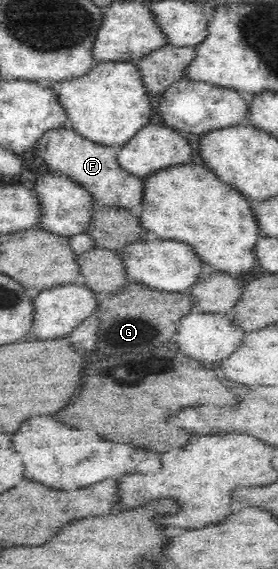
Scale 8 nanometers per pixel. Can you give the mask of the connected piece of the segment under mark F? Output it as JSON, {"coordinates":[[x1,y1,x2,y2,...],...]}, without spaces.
{"coordinates":[[63,125,45,131,35,141,33,148,39,157,45,159,51,171,69,176,76,184,83,187,83,190,91,194,92,201,95,201,94,207,117,205,130,210,135,205,142,205,144,180,127,173,117,164,115,157,118,149,116,147,89,142,71,127]]}

